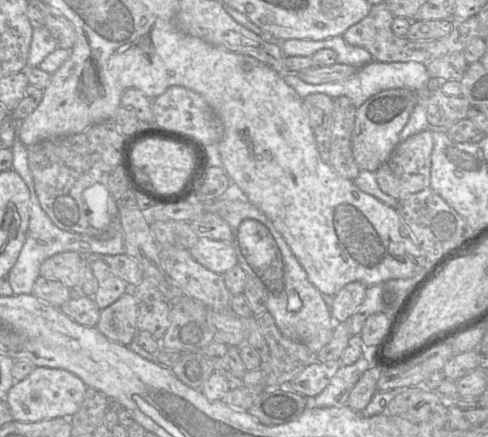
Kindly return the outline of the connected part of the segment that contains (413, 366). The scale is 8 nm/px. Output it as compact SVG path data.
M452 341L439 345L415 360L384 370L377 383L377 392L417 387L432 373L442 371L454 356Z

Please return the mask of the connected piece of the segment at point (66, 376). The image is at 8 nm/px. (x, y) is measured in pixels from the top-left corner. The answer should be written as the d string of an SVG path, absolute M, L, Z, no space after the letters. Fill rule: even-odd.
M35 367L25 379L14 383L5 400L15 421L70 419L80 409L87 388L88 386L78 376L65 369Z

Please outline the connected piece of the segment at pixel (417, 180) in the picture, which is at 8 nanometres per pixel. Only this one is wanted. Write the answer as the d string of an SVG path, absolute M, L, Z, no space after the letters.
M428 128L422 132L408 137L400 142L386 162L375 171L379 188L397 200L430 187L431 155L434 147L433 129Z

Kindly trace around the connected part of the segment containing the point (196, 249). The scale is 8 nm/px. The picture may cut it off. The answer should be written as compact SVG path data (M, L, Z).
M199 238L189 251L199 264L220 275L238 265L232 242Z

